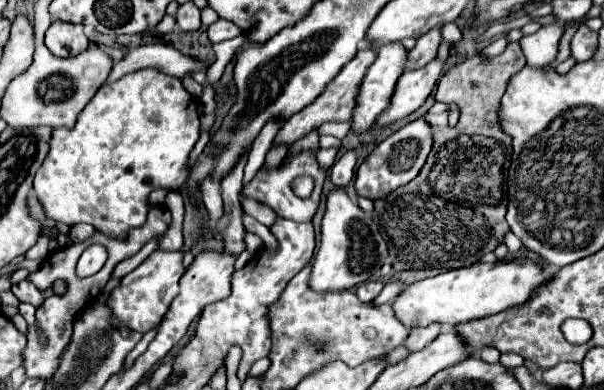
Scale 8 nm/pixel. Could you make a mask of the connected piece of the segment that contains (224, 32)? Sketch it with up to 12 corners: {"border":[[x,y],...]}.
{"border":[[219,19],[209,27],[209,41],[233,39],[241,29],[227,19]]}

